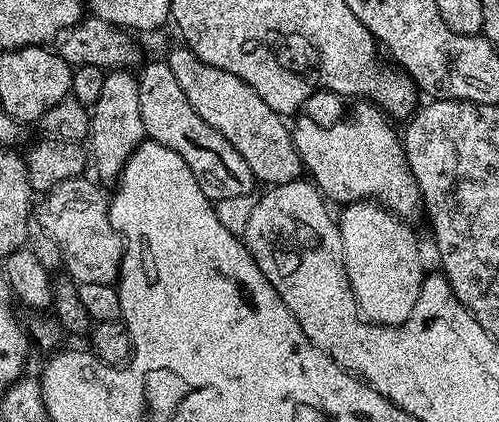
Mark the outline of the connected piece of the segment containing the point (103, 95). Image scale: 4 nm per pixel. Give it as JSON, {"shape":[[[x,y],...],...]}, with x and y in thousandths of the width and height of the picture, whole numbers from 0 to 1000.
{"shape":[[[253,161],[222,164],[200,209],[200,227],[184,244],[176,374],[184,386],[184,403],[198,412],[194,419],[206,434],[226,434],[242,422],[244,403],[273,360],[277,344],[295,334],[289,282],[281,275],[277,187],[261,173]]]}

